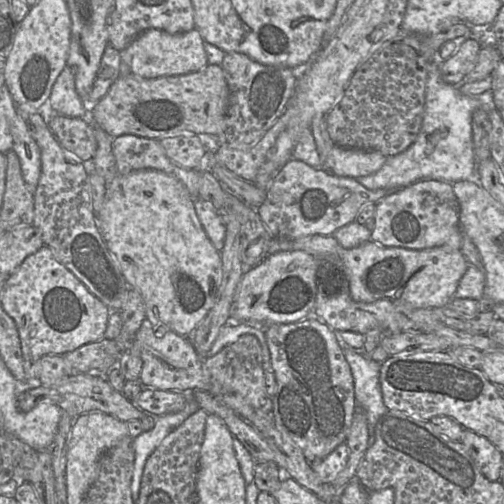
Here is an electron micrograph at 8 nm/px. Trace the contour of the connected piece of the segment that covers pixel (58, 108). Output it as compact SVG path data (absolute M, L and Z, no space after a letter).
M68 66L58 75L47 102L55 113L68 117L88 117L83 100L75 88L74 72Z

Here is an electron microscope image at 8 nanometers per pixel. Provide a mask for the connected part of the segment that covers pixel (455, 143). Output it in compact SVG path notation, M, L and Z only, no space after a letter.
M440 60L430 64L426 83L425 110L417 138L405 151L388 156L378 171L357 178L363 187L370 190L397 190L425 179L451 184L475 179L477 161L472 138L472 114L477 109L488 113L492 108L496 108L491 90L481 96L463 95L458 85L443 81L440 64Z

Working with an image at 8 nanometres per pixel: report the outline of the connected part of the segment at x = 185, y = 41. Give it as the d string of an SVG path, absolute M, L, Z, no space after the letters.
M196 28L182 33L168 33L159 29L148 29L138 35L124 50L120 51L121 58L131 69L133 75L143 78L180 75L203 69L207 64L207 54L204 40Z

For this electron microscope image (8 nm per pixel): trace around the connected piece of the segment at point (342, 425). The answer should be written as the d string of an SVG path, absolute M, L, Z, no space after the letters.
M317 318L265 325L264 332L270 351L272 372L276 379L276 392L272 397L275 425L301 449L309 463L323 459L338 445L346 442L356 411L352 372L335 333L325 322Z

